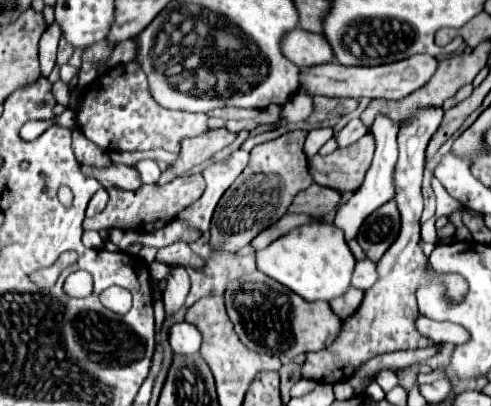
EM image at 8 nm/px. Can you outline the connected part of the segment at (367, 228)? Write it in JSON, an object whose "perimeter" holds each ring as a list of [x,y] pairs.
{"perimeter":[[[395,201],[385,203],[371,213],[359,229],[357,241],[371,261],[379,261],[383,253],[393,245],[401,229],[401,215]]]}

